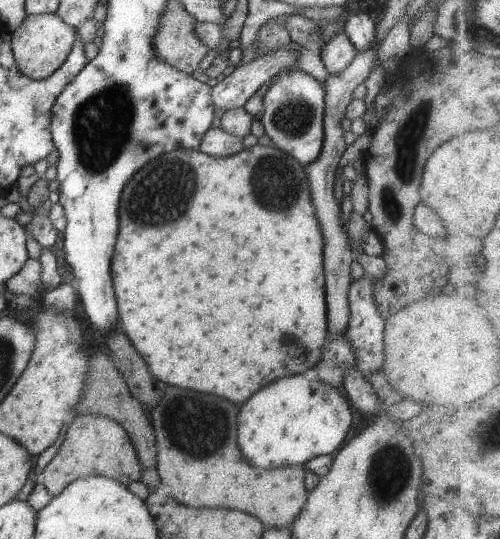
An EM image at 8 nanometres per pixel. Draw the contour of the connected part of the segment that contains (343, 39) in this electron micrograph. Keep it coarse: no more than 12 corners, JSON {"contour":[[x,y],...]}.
{"contour":[[343,31],[328,38],[319,55],[328,74],[351,62],[356,48]]}

